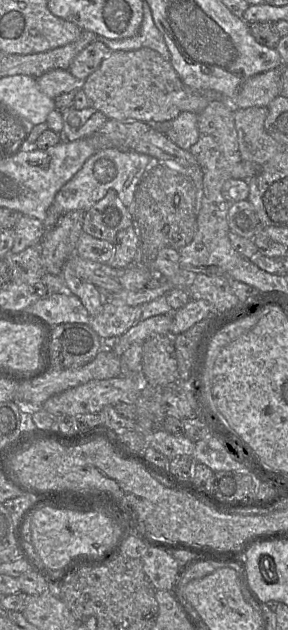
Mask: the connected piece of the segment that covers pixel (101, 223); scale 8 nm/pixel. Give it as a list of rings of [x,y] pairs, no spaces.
[[[110,191],[85,212],[82,230],[94,238],[114,242],[117,233],[132,224],[131,210]]]

